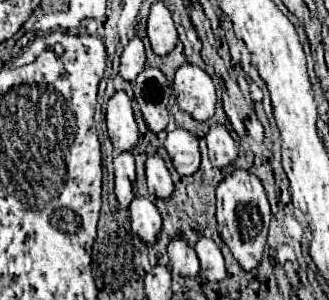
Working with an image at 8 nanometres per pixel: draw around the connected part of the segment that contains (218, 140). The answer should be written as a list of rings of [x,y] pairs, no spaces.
[[[215,123],[207,133],[209,159],[215,167],[227,167],[237,157],[237,141],[231,137],[229,129],[221,123]]]

